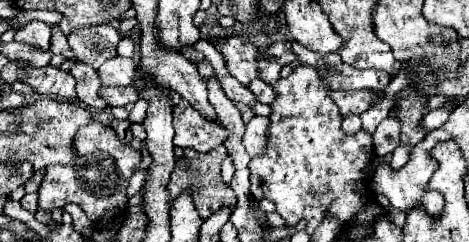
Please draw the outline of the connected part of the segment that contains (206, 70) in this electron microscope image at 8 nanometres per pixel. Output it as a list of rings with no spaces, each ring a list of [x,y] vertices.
[[[200,60],[196,66],[198,66],[198,72],[200,72],[200,76],[202,76],[204,82],[210,82],[210,80],[220,82],[220,76],[216,74],[216,70],[212,68],[212,64],[208,60]]]

